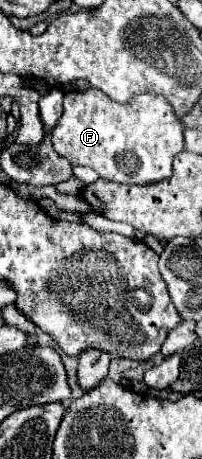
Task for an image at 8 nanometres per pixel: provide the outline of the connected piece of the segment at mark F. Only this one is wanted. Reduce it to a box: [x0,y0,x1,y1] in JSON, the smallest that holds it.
[52,87,184,183]

